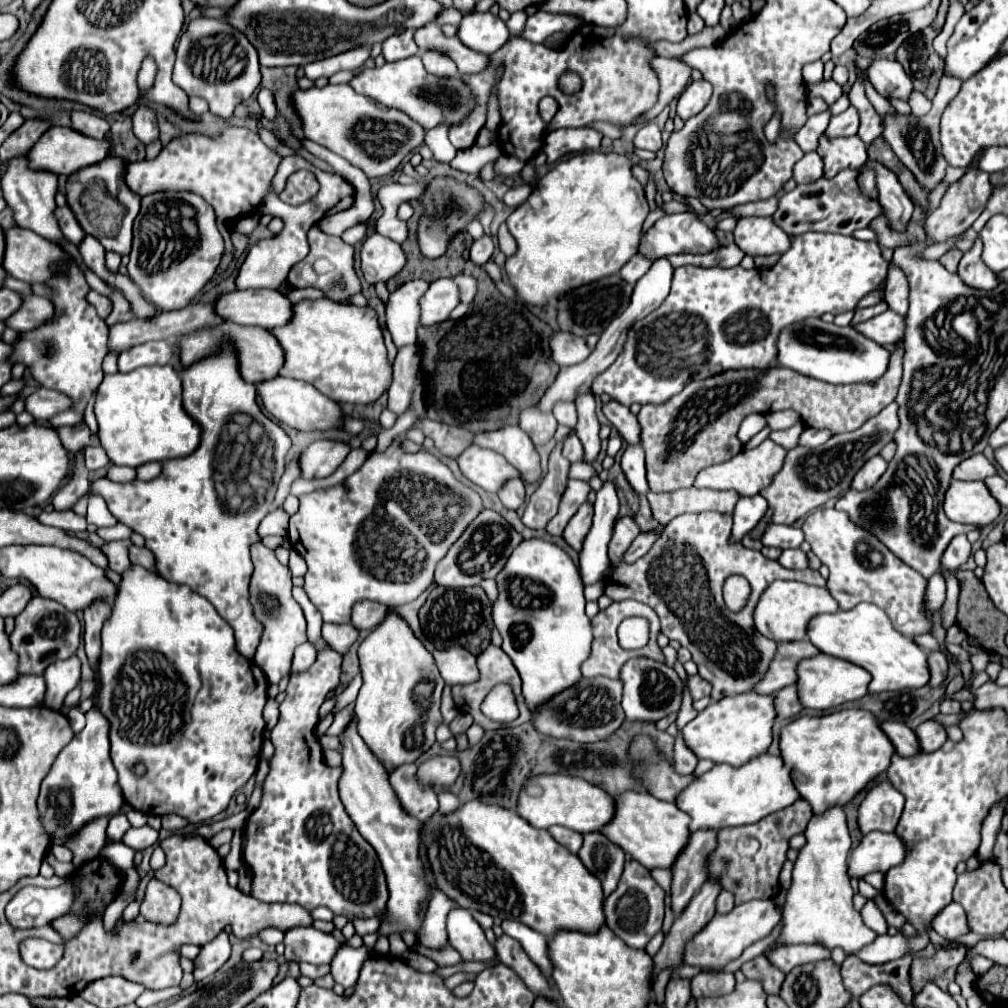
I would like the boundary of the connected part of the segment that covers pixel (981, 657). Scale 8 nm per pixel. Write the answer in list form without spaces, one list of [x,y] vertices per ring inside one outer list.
[[[984,651],[971,656],[969,660],[973,667],[973,671],[985,671],[987,665],[990,662],[989,655],[990,654],[988,652]]]

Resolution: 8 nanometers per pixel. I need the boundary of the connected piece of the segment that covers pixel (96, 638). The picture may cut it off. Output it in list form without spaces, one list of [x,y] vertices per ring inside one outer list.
[[[106,600],[92,602],[84,610],[84,636],[82,638],[84,638],[84,650],[92,666],[100,658],[100,630],[108,616],[110,616],[110,602]]]

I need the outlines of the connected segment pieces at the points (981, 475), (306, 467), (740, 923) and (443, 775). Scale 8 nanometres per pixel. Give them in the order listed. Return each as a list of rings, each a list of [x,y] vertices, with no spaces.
[[[974,454],[954,468],[954,480],[984,480],[994,474],[996,468],[984,458],[984,454]]]
[[[316,440],[300,458],[302,478],[326,478],[330,476],[348,456],[350,444],[338,440]]]
[[[750,900],[746,904],[736,906],[730,914],[716,914],[712,922],[706,924],[688,944],[684,952],[684,964],[698,964],[704,968],[720,968],[726,962],[738,958],[744,948],[766,938],[774,926],[780,922],[782,912],[774,900]]]
[[[430,758],[418,766],[418,780],[422,784],[438,784],[450,788],[460,774],[460,762],[456,758]]]

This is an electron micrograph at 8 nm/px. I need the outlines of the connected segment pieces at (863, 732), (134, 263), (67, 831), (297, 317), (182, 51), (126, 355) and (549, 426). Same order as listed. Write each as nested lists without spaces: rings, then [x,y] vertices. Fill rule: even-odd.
[[[836,710],[826,716],[798,716],[780,730],[780,758],[790,770],[794,788],[810,802],[814,814],[822,814],[832,806],[844,806],[850,802],[870,780],[882,774],[890,766],[894,746],[880,730],[878,720],[866,710]]]
[[[156,192],[142,198],[142,210],[134,220],[134,244],[128,262],[128,274],[132,282],[142,290],[144,298],[154,302],[160,310],[180,310],[202,290],[202,286],[214,276],[224,252],[224,240],[216,226],[214,208],[194,192]]]
[[[94,706],[86,712],[86,726],[80,734],[72,738],[72,742],[58,754],[52,764],[48,776],[42,782],[42,790],[38,796],[38,810],[44,822],[46,832],[50,834],[54,844],[60,844],[62,838],[78,832],[86,822],[108,816],[120,810],[124,798],[116,780],[116,770],[110,760],[110,722],[104,714]]]
[[[326,298],[300,300],[294,304],[294,318],[290,318],[286,326],[270,332],[278,338],[286,354],[280,376],[310,382],[334,402],[374,402],[392,382],[392,366],[386,360],[378,316],[370,306],[358,308],[354,304],[326,302]]]
[[[198,18],[192,20],[180,36],[176,48],[174,84],[180,86],[188,96],[206,98],[210,104],[210,112],[220,116],[222,120],[230,120],[234,116],[234,108],[254,94],[260,78],[258,52],[248,42],[248,38],[228,22]]]
[[[164,340],[132,346],[130,350],[124,350],[120,354],[118,368],[120,368],[120,372],[130,372],[130,370],[136,370],[140,366],[168,364],[170,356],[174,356],[174,352],[170,352],[170,348],[172,346],[168,346],[168,342],[164,342]]]
[[[530,406],[520,414],[520,428],[532,438],[534,446],[546,444],[556,432],[556,418],[552,414],[544,414],[538,406]]]

